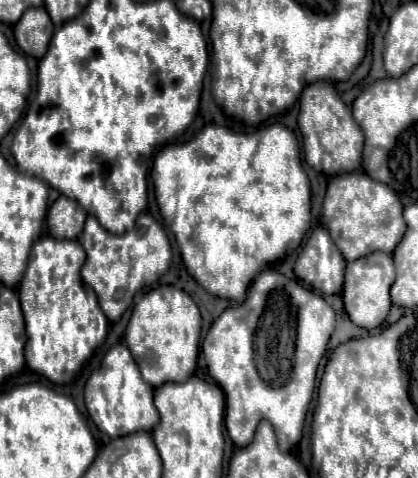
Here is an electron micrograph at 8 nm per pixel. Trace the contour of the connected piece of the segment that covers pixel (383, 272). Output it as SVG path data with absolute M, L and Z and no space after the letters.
M374 252L368 254L364 258L358 258L354 262L348 262L346 266L346 276L344 276L344 290L342 290L342 298L344 298L344 310L348 314L348 318L366 330L378 328L390 310L390 286L394 282L394 264L392 264L392 254L386 252Z

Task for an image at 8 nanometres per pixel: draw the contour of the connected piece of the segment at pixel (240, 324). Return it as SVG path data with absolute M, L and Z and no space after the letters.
M262 270L254 278L244 304L236 308L230 306L220 314L220 318L210 326L202 342L202 352L208 364L208 374L216 380L216 384L222 390L226 390L224 424L236 446L242 448L248 442L252 442L256 424L264 418L276 430L276 440L280 450L288 452L300 442L304 418L314 396L316 370L326 352L326 344L332 332L334 332L334 310L324 302L324 298L276 270Z

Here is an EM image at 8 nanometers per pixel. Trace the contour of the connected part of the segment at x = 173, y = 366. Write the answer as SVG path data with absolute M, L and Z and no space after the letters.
M158 286L144 292L134 304L124 342L130 348L142 378L156 388L164 382L182 382L194 372L200 348L200 328L202 318L194 300L174 286Z

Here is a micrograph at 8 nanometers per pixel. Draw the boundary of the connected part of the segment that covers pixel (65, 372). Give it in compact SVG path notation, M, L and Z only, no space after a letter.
M40 238L32 246L32 254L28 258L28 268L20 282L18 294L26 320L26 364L30 370L46 376L54 384L68 384L80 366L92 356L92 352L104 342L108 332L108 318L98 306L98 298L94 292L88 292L80 278L80 268L86 260L84 248L74 240L56 240L56 238Z

